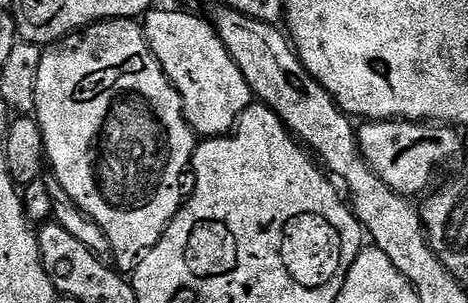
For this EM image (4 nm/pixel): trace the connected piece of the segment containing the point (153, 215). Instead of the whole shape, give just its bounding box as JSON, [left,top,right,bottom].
[33,20,196,273]

